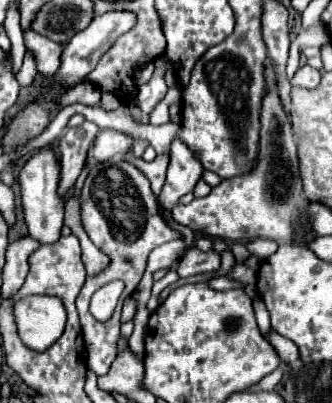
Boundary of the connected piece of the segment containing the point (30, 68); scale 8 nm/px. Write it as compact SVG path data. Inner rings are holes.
M25 56L23 66L21 66L21 70L17 72L17 82L19 82L19 86L21 86L21 88L31 86L31 82L33 82L35 76L37 76L37 72L35 72L35 62L31 60L31 56Z

